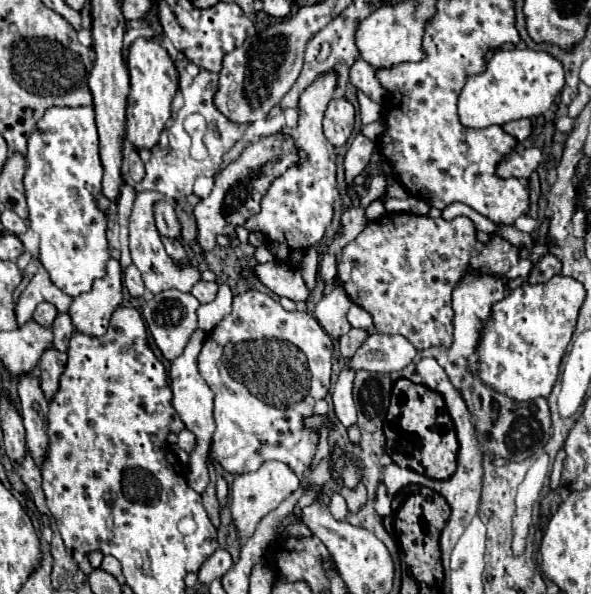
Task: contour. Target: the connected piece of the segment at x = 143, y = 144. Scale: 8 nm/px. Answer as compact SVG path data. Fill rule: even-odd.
M137 38L129 48L127 70L131 80L131 92L127 98L127 138L137 150L153 148L171 118L171 102L179 86L177 68L169 52L155 38Z

